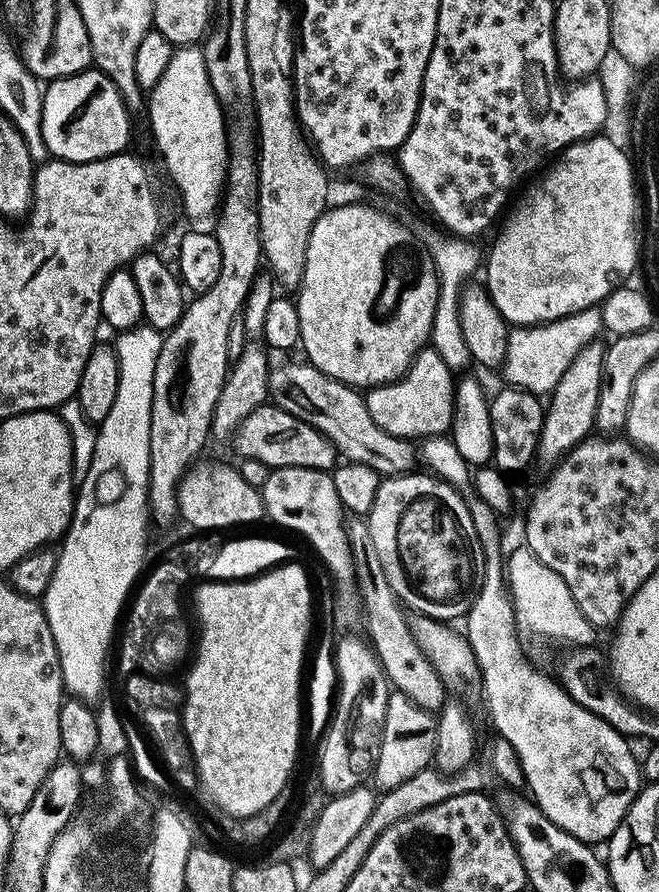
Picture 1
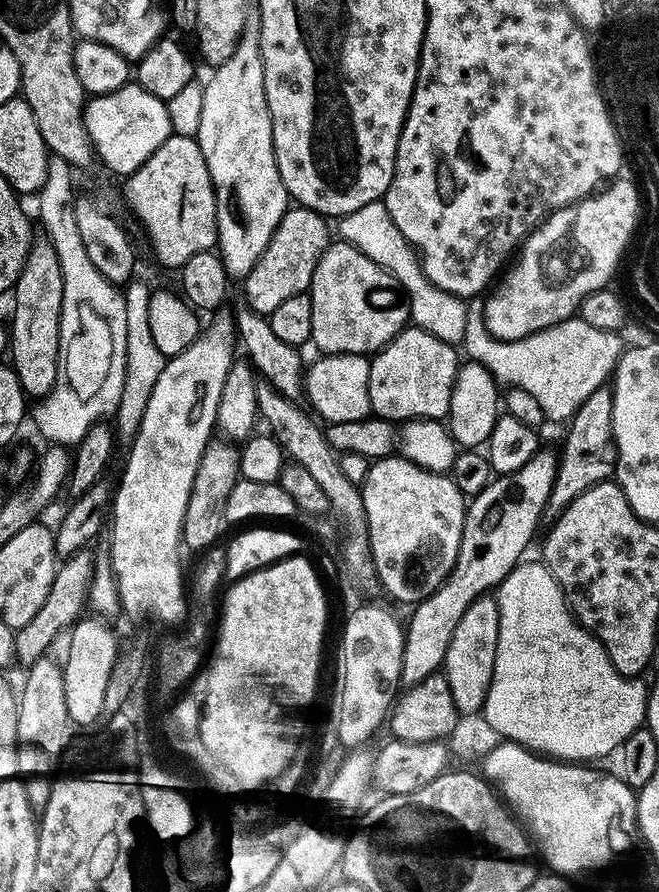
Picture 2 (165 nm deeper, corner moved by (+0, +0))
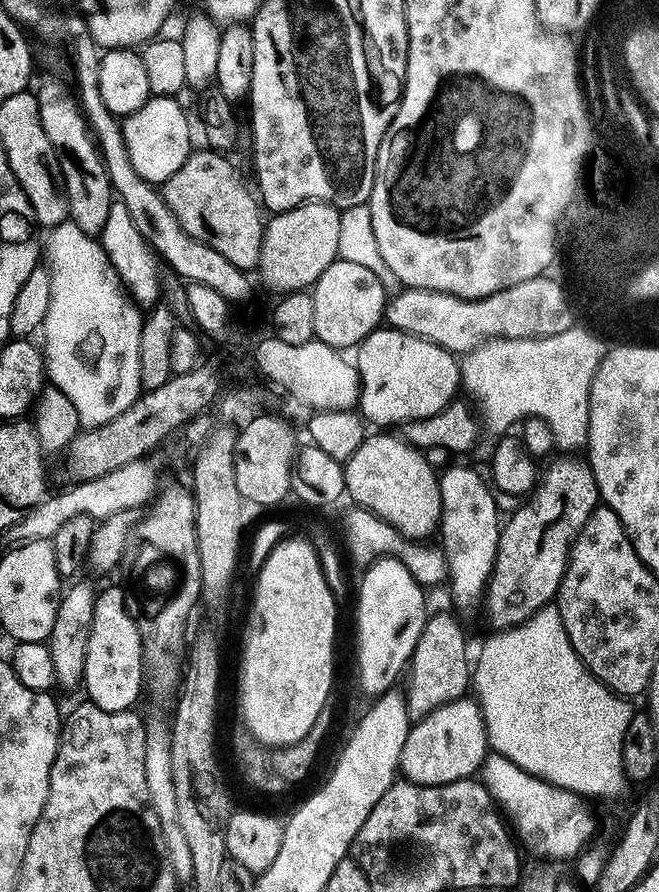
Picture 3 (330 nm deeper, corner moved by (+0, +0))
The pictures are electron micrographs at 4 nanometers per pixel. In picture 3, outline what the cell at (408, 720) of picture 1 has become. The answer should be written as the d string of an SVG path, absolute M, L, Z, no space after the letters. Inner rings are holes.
M440 612L429 615L424 624L422 634L418 638L418 646L414 646L412 658L408 661L406 680L408 676L408 692L403 693L404 706L408 711L409 721L415 722L426 718L434 710L438 710L443 704L449 704L451 700L461 699L464 691L470 688L470 656L468 660L468 644L464 641L464 628L448 612Z

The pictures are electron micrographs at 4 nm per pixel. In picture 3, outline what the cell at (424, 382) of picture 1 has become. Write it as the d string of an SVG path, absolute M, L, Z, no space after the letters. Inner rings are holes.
M381 326L361 340L355 349L354 365L360 375L360 398L358 411L369 425L397 424L403 426L411 420L425 420L438 414L444 407L457 399L462 388L460 379L461 361L442 346L417 336L400 332L391 326Z

